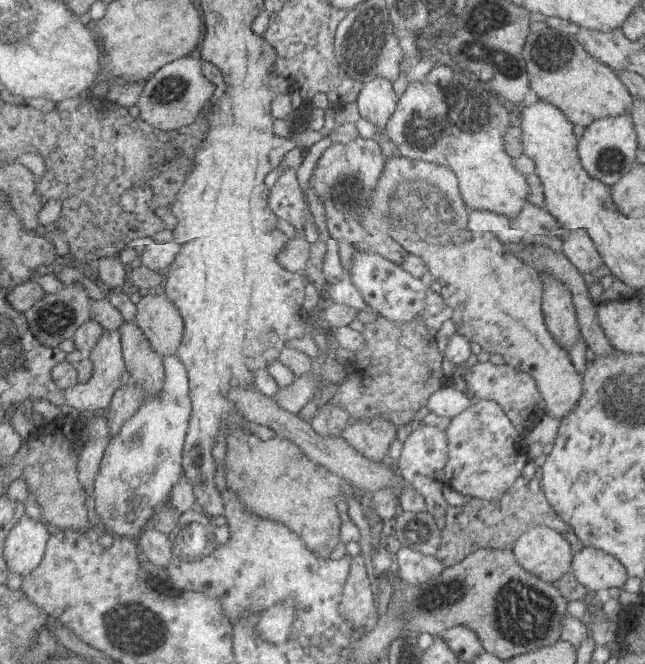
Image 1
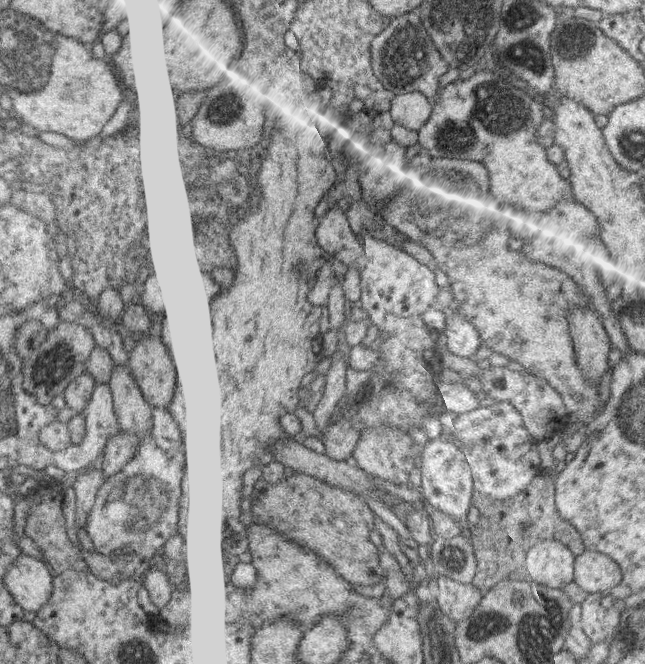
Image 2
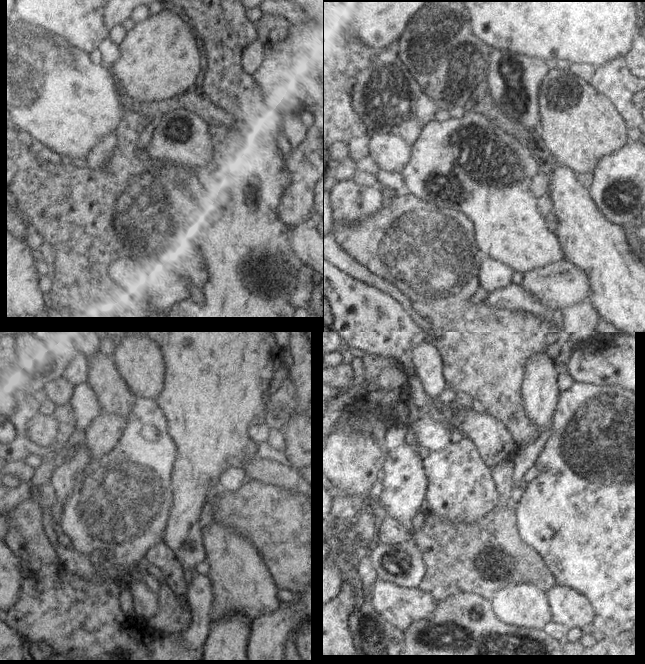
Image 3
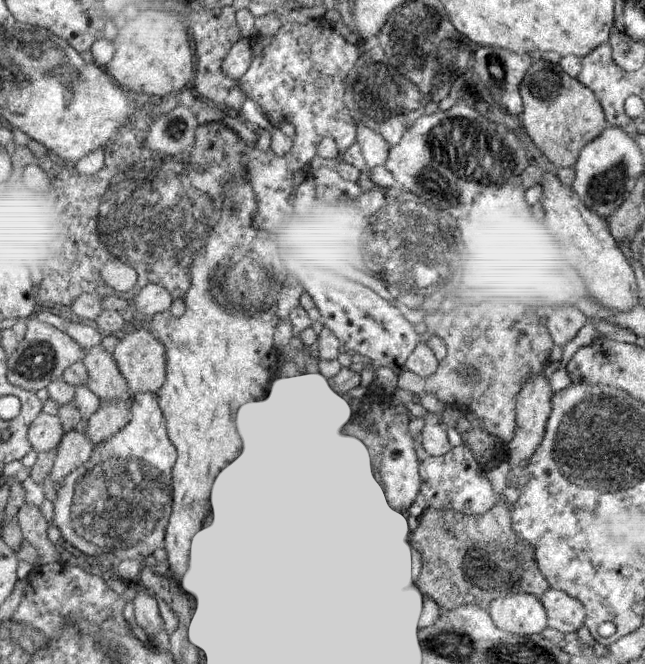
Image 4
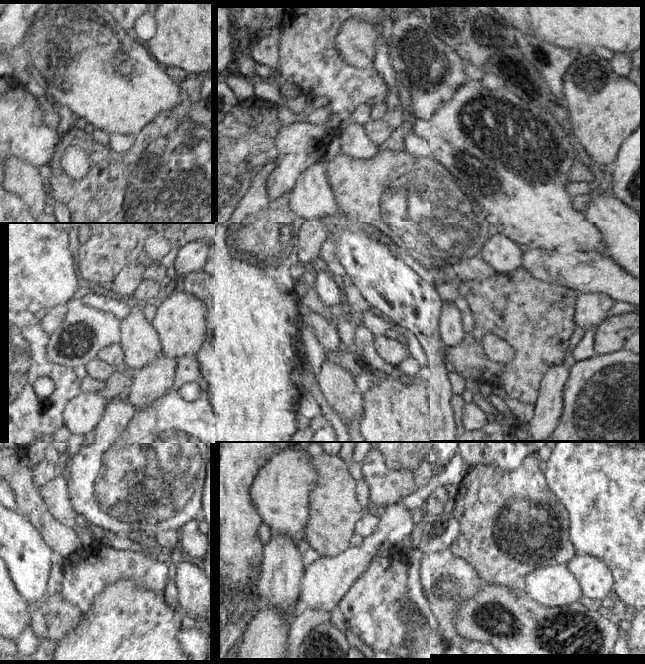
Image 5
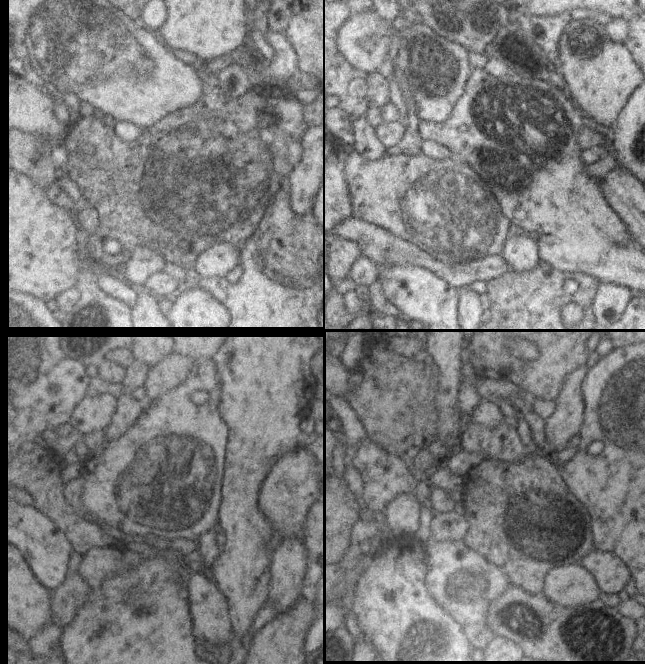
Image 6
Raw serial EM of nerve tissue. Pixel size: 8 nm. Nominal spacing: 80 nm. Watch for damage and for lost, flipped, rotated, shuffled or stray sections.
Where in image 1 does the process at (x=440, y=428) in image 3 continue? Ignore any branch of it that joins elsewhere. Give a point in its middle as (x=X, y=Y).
(x=450, y=402)

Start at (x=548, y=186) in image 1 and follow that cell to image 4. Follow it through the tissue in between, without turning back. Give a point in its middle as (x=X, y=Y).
(x=587, y=242)

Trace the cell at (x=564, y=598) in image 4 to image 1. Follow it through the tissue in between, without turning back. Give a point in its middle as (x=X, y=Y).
(x=600, y=571)

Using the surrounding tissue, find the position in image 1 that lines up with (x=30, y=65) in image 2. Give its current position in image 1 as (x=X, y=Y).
(x=22, y=22)

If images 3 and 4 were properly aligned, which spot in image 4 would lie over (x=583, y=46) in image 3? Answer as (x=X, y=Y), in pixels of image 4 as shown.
(x=564, y=41)

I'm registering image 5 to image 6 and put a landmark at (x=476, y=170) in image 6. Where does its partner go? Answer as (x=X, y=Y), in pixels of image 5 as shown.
(x=462, y=178)

